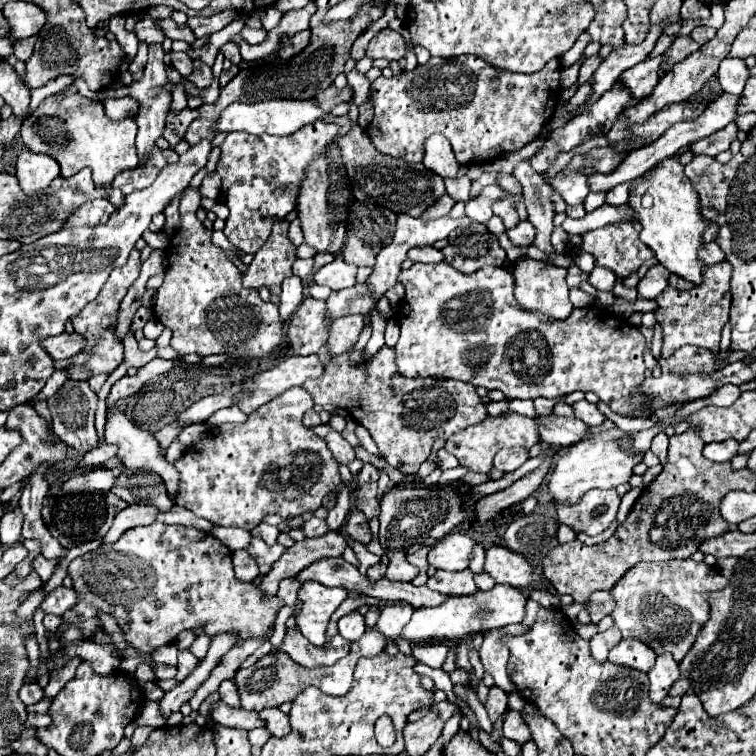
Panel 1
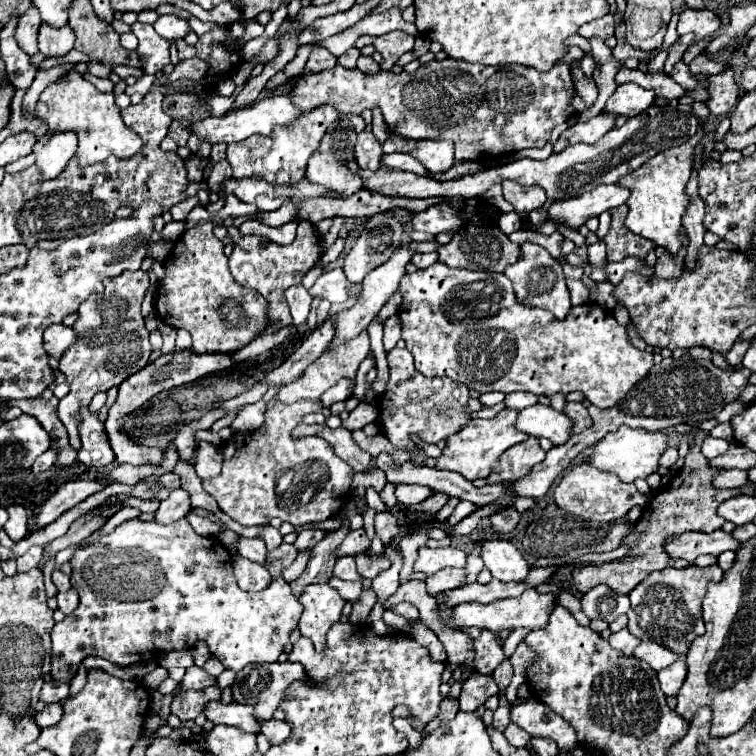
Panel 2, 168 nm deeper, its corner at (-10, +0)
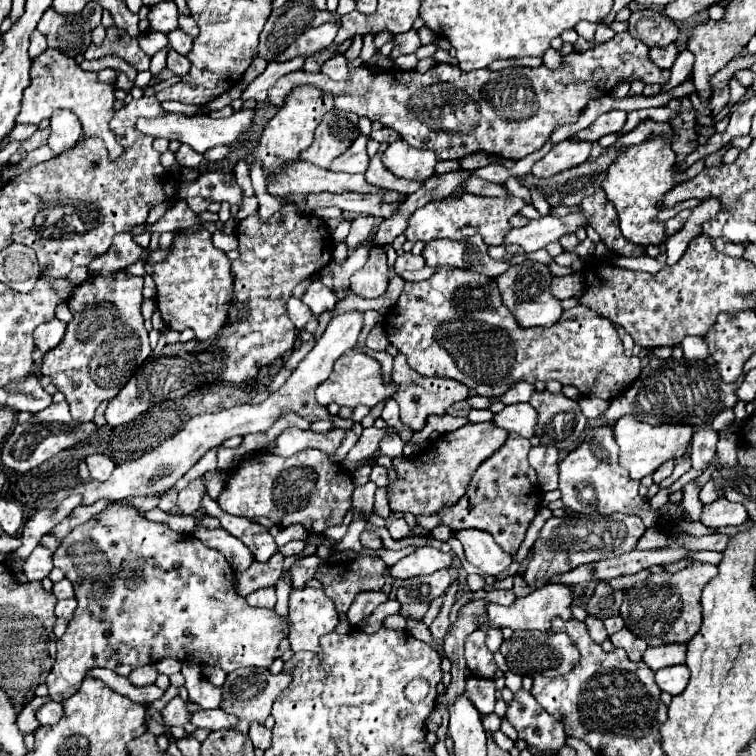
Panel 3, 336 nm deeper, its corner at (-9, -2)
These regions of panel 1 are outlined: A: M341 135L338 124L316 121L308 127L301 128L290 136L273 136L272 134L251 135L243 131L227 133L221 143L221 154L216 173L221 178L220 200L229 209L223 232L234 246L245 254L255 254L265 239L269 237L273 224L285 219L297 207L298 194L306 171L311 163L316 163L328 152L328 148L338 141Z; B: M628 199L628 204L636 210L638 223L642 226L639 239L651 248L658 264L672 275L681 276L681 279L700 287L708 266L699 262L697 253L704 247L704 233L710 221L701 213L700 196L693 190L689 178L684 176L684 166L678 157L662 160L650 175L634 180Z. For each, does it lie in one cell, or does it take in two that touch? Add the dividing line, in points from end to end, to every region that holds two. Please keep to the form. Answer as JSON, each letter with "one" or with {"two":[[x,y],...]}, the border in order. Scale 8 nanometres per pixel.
{"A":"one","B":"one"}

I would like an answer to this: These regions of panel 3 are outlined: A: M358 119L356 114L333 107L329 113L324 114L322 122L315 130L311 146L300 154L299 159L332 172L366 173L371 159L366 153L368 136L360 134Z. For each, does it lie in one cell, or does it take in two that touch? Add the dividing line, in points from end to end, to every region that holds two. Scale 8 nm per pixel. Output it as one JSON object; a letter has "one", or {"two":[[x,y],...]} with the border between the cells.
{"A":{"two":[[361,135],[333,161],[329,169]]}}

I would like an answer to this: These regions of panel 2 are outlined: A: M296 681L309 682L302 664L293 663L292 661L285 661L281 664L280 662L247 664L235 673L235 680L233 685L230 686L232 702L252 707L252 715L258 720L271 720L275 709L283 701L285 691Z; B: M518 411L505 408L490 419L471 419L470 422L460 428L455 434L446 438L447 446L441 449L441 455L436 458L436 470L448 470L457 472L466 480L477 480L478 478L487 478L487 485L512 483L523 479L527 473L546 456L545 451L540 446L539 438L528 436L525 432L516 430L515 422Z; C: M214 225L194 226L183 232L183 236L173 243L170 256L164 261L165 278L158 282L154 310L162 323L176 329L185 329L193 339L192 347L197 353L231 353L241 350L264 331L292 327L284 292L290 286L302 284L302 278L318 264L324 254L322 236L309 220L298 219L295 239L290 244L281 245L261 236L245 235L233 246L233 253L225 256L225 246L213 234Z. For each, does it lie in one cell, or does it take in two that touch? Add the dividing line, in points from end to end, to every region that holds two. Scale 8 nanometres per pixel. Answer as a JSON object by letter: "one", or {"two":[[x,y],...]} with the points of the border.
{"A":"one","B":{"two":[[528,437],[511,445],[494,462],[490,474],[486,477]]},"C":{"two":[[228,258],[227,266],[230,274],[242,285],[254,289],[267,302],[267,329]]}}

